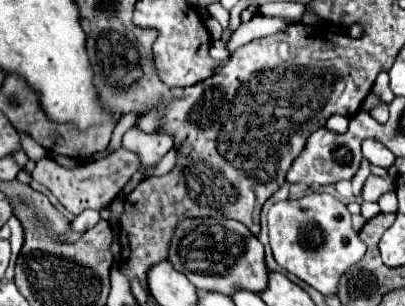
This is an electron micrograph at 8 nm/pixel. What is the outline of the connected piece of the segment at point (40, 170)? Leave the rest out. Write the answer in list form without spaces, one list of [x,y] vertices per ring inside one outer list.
[[[119,149],[117,153],[109,155],[107,159],[79,165],[77,169],[65,169],[65,167],[57,165],[53,159],[45,157],[35,165],[31,177],[37,183],[45,185],[67,211],[71,211],[73,215],[79,215],[83,209],[103,209],[103,205],[109,205],[113,201],[113,197],[119,195],[125,181],[131,179],[137,165],[139,165],[137,157],[125,149]]]

